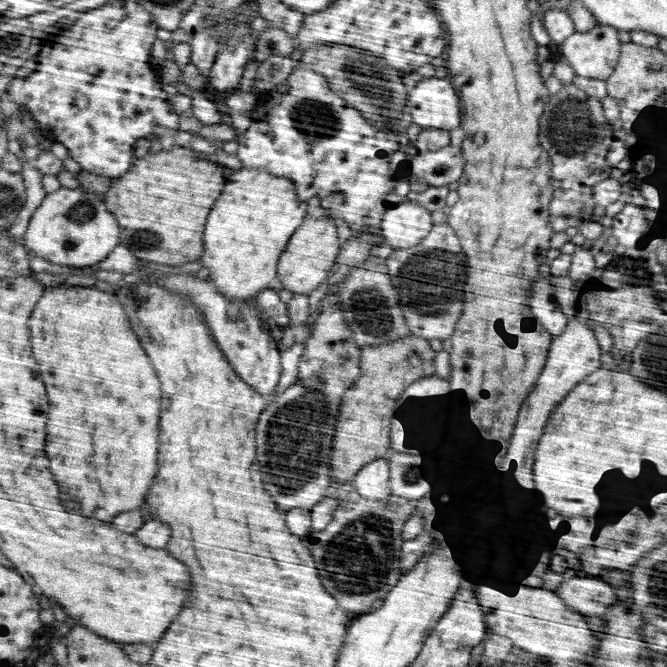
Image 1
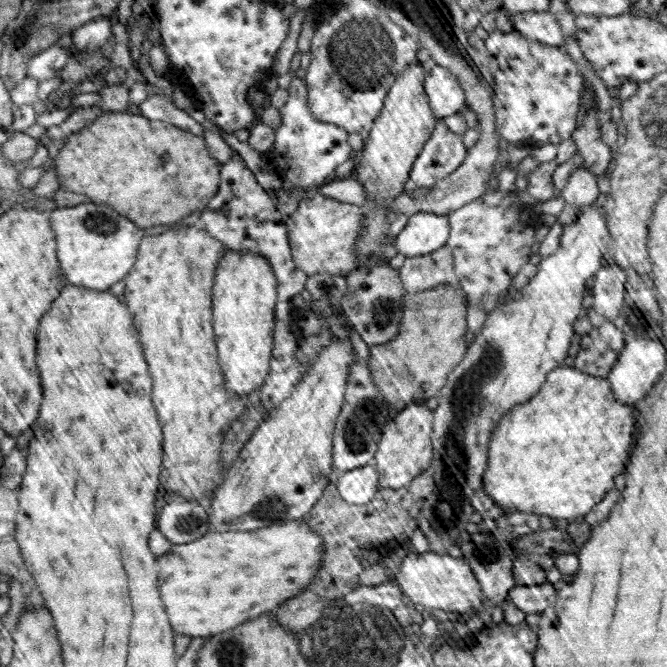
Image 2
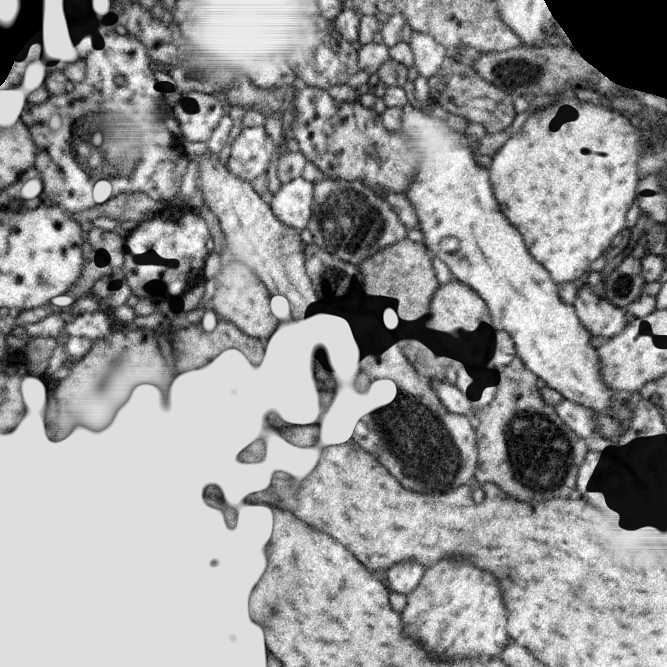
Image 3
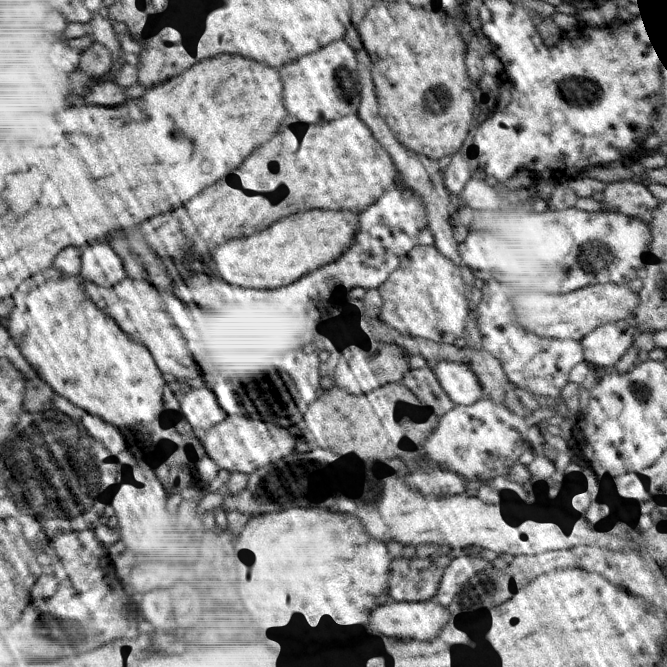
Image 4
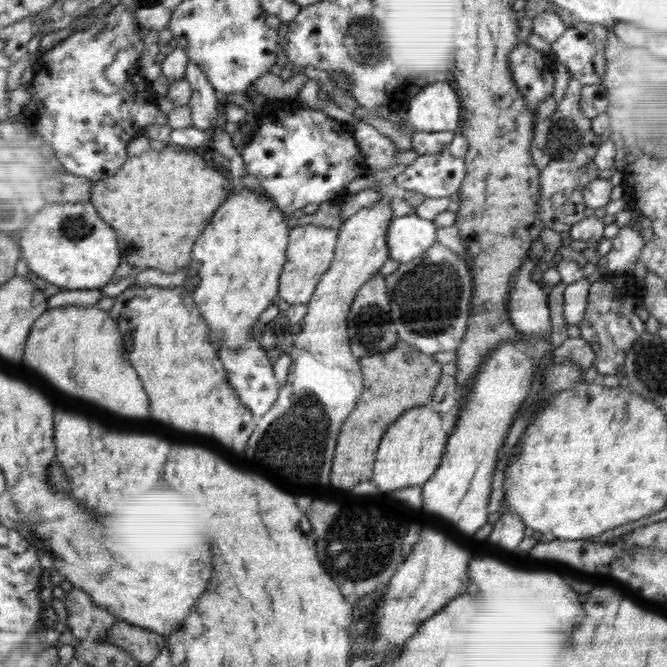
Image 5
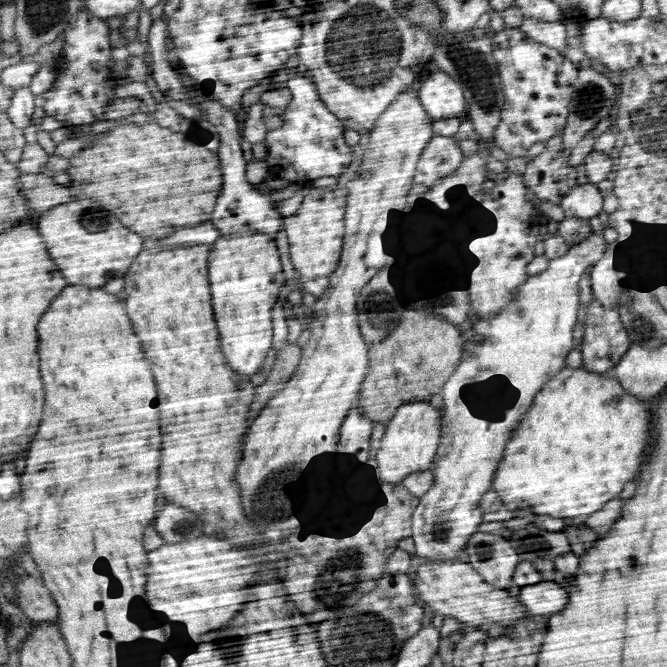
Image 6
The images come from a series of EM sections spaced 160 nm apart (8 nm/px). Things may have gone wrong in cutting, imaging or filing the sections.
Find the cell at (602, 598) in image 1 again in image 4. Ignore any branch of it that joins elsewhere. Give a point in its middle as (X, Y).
(156, 605)

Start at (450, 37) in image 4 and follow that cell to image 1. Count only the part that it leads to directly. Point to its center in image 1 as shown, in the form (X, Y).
(164, 203)

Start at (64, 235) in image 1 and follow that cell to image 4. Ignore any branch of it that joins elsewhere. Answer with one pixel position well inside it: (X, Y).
(328, 85)

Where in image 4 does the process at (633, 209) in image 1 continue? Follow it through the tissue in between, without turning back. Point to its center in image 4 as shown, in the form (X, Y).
(460, 571)

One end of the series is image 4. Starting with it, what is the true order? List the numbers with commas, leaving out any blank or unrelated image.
4, 2, 6, 3, 5, 1

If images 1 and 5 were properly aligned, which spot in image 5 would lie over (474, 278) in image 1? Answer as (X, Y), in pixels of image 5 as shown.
(469, 291)

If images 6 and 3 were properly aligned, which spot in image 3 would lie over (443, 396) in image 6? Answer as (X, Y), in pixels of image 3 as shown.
(446, 277)

